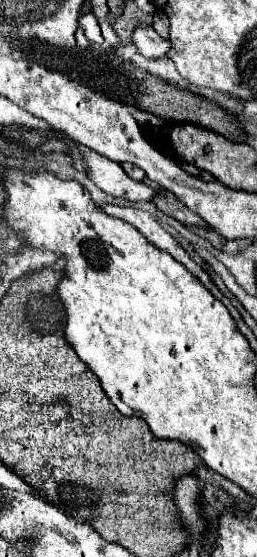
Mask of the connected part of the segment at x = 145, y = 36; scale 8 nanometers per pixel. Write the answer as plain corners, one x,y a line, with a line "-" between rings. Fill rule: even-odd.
138,25
132,33
132,41
138,47
138,53
148,59
166,57
170,51
170,41
162,39
150,25

